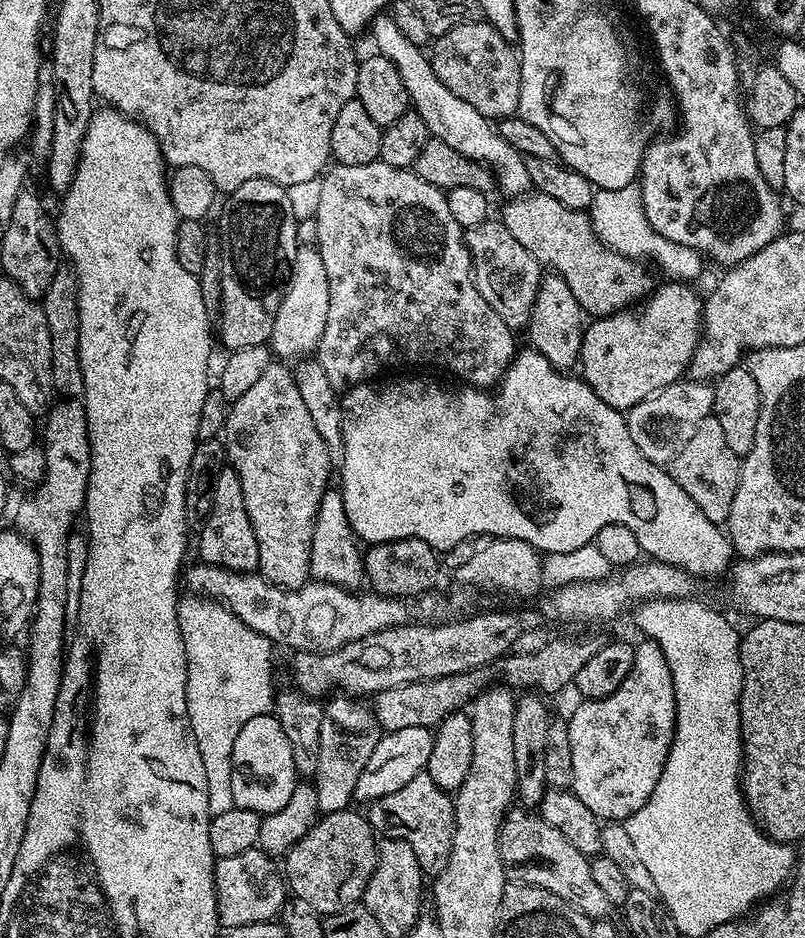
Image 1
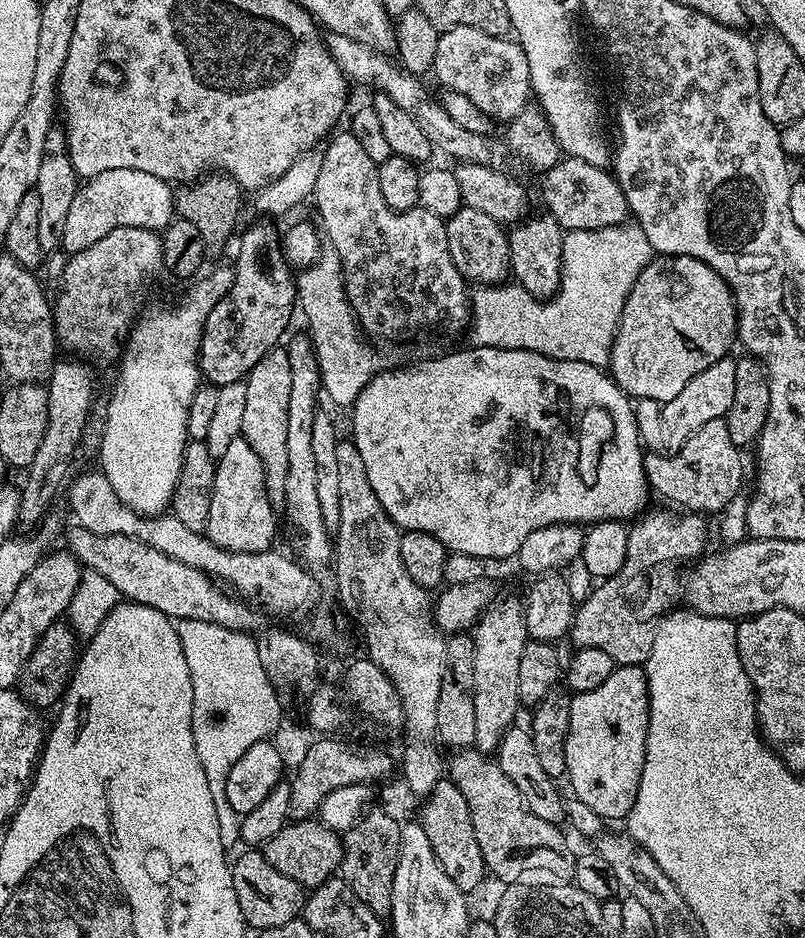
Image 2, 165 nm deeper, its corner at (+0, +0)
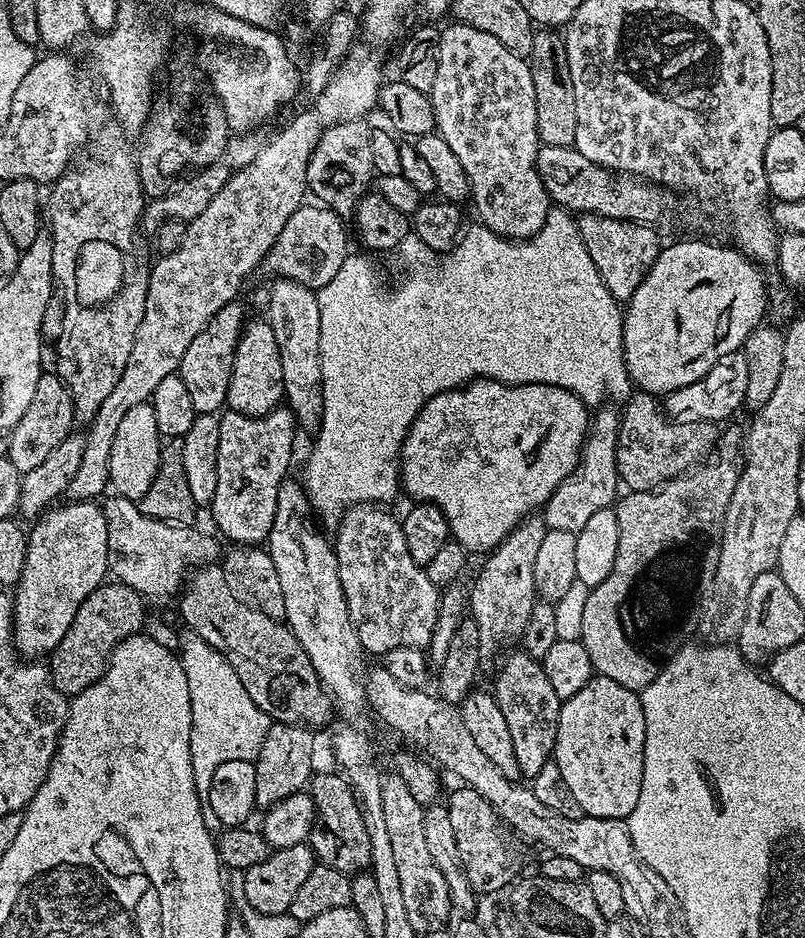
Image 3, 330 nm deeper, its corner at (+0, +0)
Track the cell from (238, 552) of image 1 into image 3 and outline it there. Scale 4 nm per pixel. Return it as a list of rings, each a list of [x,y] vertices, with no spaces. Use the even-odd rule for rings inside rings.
[[[287,406],[278,407],[265,416],[247,416],[231,410],[220,416],[218,486],[214,486],[210,511],[212,520],[216,523],[215,531],[225,541],[234,540],[232,542],[238,546],[260,546],[267,541],[270,526],[274,526],[274,510],[278,510],[278,490],[289,475],[288,467],[292,464],[292,443],[296,440],[296,432],[298,433],[296,417]]]

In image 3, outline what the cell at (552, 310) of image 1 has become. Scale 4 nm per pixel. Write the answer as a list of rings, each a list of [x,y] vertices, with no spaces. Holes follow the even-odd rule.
[[[452,22],[449,25],[448,29],[445,27],[440,33],[438,74],[434,78],[434,86],[430,93],[435,131],[446,142],[446,146],[450,146],[450,150],[454,150],[458,162],[462,162],[462,170],[466,170],[470,189],[470,204],[476,207],[476,212],[480,215],[477,216],[479,223],[485,224],[490,230],[494,230],[494,234],[506,236],[509,240],[528,240],[534,234],[538,234],[538,230],[542,230],[542,226],[546,222],[546,214],[554,207],[552,199],[548,196],[546,186],[536,169],[536,159],[542,145],[538,134],[538,114],[534,110],[534,98],[536,97],[534,78],[530,78],[528,61],[525,57],[506,50],[506,46],[502,46],[502,42],[498,42],[498,38],[494,38],[494,34],[486,34],[483,30],[474,30],[474,26],[466,26],[465,24]]]

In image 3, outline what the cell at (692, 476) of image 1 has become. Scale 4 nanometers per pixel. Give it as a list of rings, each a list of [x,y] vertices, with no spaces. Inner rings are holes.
[[[633,391],[622,408],[616,443],[616,469],[623,487],[634,492],[650,492],[695,468],[717,447],[716,428],[711,420],[670,422],[657,397],[650,392]]]

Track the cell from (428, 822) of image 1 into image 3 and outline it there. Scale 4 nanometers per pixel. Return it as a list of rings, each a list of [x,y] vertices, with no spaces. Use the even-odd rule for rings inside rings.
[[[456,786],[456,789],[449,794],[448,800],[446,796],[446,807],[458,845],[458,855],[462,858],[462,870],[466,870],[466,878],[473,892],[477,894],[500,892],[504,887],[505,891],[518,876],[516,856],[504,841],[505,829],[490,802],[486,802],[486,798],[478,794],[478,790],[467,786]]]

